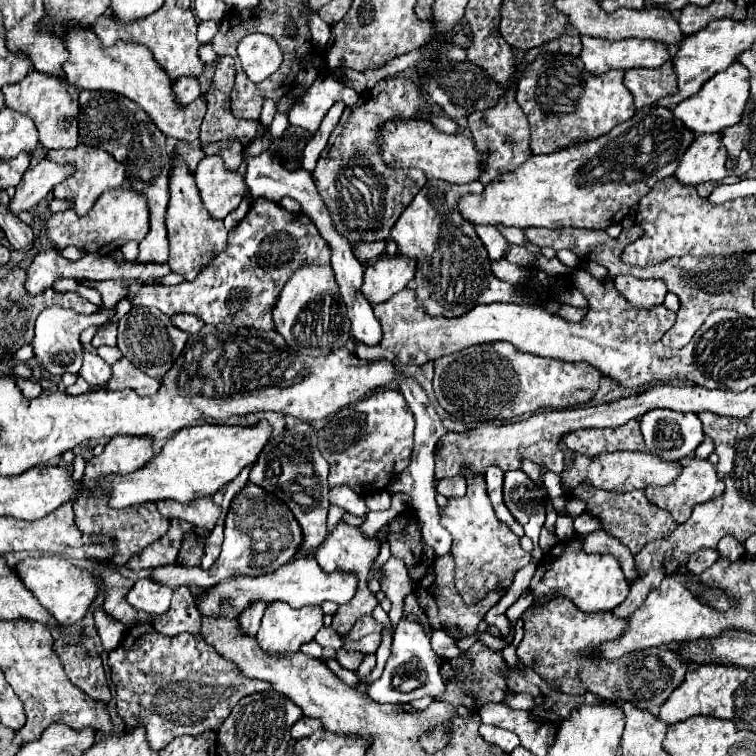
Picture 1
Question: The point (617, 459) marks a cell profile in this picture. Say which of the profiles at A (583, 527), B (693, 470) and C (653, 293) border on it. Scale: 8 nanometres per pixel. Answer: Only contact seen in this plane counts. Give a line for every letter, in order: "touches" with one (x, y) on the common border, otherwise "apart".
A: apart
B: touches (667, 484)
C: apart

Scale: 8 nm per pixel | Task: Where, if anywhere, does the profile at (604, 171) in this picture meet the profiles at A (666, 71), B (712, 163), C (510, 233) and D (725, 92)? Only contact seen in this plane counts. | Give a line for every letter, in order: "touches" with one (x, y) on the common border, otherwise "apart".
A: touches (645, 106)
B: touches (683, 154)
C: touches (509, 226)
D: touches (682, 122)

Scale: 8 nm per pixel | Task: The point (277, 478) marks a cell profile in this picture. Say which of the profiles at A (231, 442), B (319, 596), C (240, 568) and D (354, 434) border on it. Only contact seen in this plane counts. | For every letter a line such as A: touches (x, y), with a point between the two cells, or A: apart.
A: touches (261, 450)
B: touches (302, 557)
C: touches (287, 507)
D: touches (324, 458)

